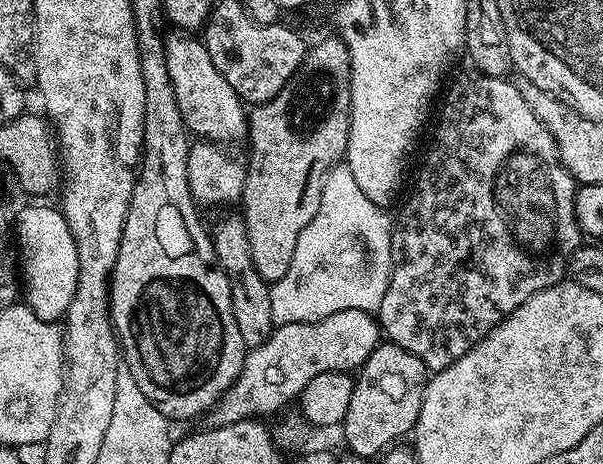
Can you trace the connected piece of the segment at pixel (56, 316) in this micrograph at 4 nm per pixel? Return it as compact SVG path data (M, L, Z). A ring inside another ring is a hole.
M24 207L18 214L18 222L16 218L16 246L20 251L25 305L45 322L57 323L65 319L78 283L78 249L61 209Z

